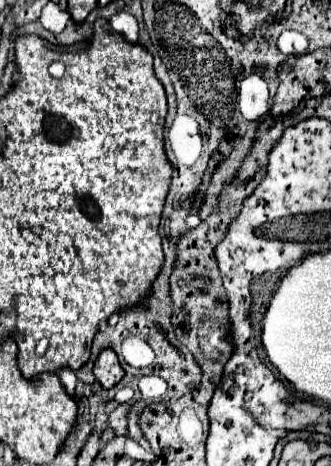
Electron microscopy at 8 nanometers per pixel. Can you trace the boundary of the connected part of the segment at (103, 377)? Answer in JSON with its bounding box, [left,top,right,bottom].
[93,349,125,389]

